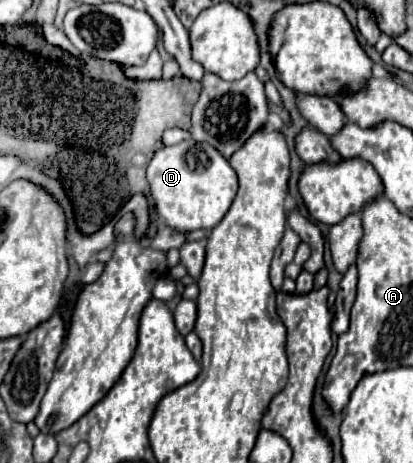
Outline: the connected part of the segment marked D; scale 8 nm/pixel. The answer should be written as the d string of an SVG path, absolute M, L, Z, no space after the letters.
M193 139L161 147L147 167L147 181L157 217L179 233L213 229L223 219L237 193L237 175L229 161L215 147Z

